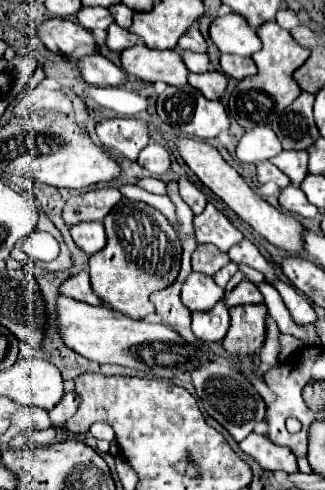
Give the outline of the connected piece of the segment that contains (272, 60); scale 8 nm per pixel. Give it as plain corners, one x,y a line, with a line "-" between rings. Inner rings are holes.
267,22
261,28
257,28
257,34
263,42
263,48
253,56
259,72
251,78
243,78
241,82
237,82
235,90
231,92
229,98
229,114
239,122
239,126
243,128
255,128
259,124
269,126
277,114
281,114
287,106
291,106
295,102
295,98
303,92
299,88
299,84
293,78
293,72
309,58
309,50
299,46
293,36
281,28
277,22

